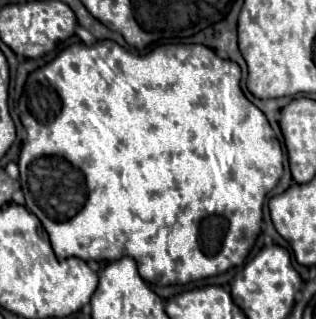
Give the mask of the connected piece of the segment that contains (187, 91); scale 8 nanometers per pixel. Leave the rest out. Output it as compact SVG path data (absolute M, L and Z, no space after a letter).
M109 39L95 41L93 45L73 43L53 61L29 73L23 97L19 99L21 123L29 131L29 141L25 141L17 161L21 173L19 181L21 191L25 193L25 205L41 219L45 231L49 233L55 255L59 259L79 257L83 261L115 261L129 255L137 261L139 275L151 285L189 283L219 275L245 263L245 257L249 255L261 231L263 201L283 173L283 151L267 117L243 95L239 81L239 65L229 59L219 59L207 45L159 45L151 53L135 55Z

